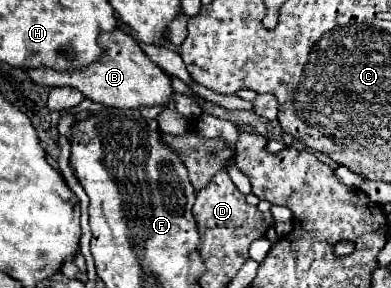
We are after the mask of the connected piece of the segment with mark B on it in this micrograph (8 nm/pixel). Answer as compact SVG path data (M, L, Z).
M117 29L115 33L105 33L99 37L99 43L107 49L95 65L81 69L79 73L59 73L55 69L31 69L29 75L35 83L47 87L75 87L87 99L103 103L107 107L119 109L143 109L143 107L169 107L175 99L175 89L171 85L171 75L155 65L139 47L139 43L129 35Z

